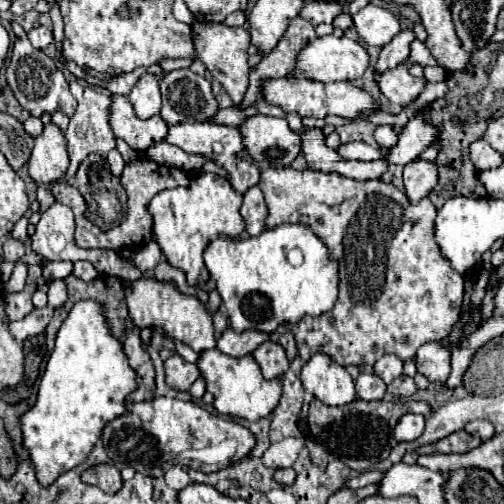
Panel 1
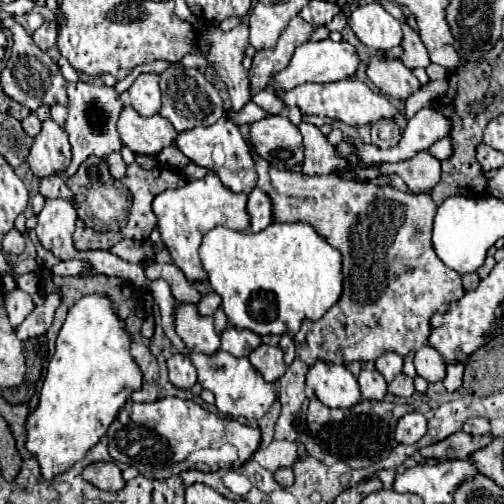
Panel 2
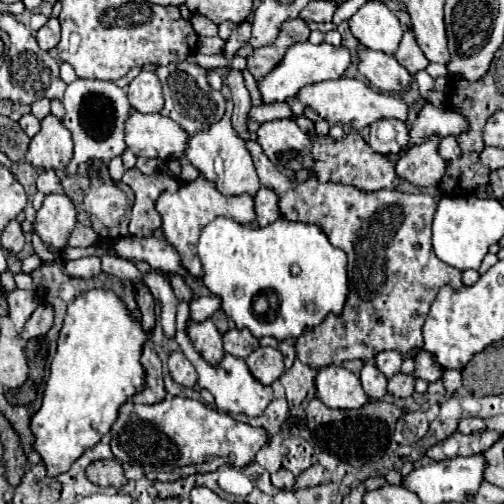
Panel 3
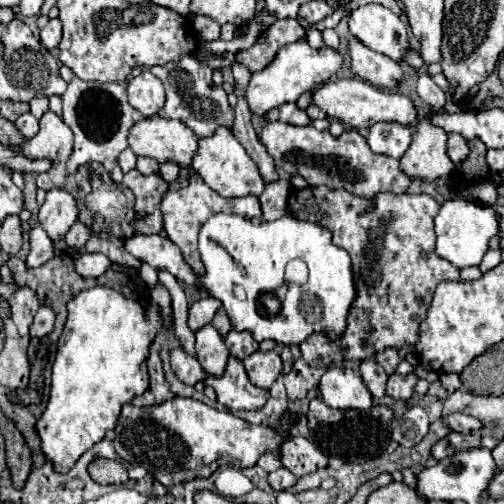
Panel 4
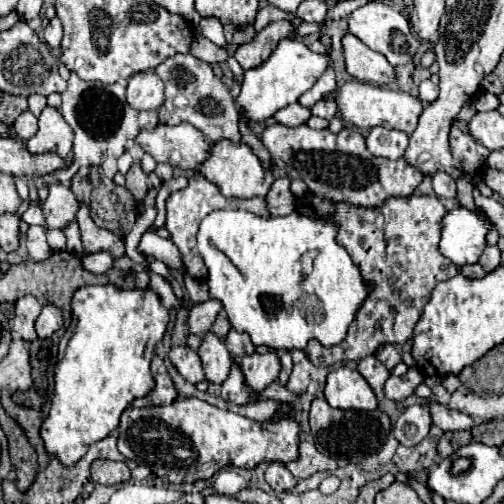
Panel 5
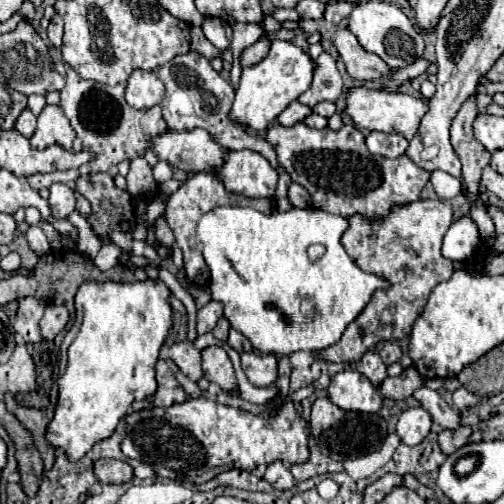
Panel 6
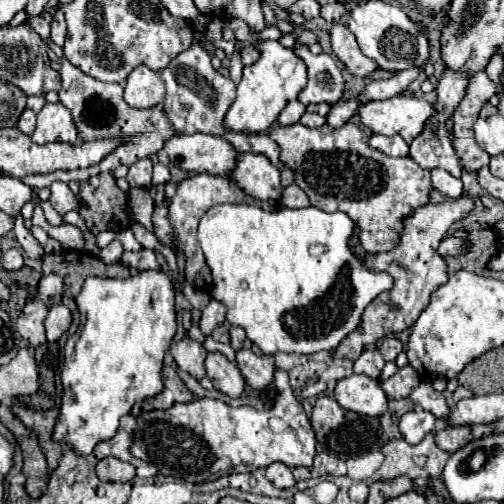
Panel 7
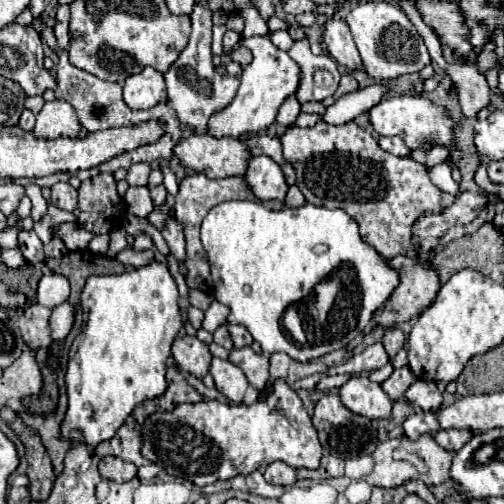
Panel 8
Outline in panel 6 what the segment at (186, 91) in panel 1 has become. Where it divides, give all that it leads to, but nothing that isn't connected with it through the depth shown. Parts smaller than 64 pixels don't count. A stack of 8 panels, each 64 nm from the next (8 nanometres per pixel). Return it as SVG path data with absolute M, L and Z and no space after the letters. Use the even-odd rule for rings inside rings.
M186 52L170 60L168 64L160 66L156 74L160 72L160 80L166 86L166 98L162 100L162 118L166 120L170 130L192 130L192 128L204 128L212 134L216 142L220 142L228 150L254 150L262 154L274 168L278 166L276 150L268 140L262 136L252 136L246 132L246 128L234 124L228 118L228 112L234 102L234 88L230 82L226 82L212 66L210 60L204 58L198 52Z

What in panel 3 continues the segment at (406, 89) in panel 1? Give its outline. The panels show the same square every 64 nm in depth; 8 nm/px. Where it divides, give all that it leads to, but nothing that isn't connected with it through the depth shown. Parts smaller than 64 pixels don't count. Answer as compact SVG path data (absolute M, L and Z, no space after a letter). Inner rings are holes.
M364 46L358 48L358 72L366 76L374 88L390 94L402 92L412 80L408 70L400 66L394 56Z

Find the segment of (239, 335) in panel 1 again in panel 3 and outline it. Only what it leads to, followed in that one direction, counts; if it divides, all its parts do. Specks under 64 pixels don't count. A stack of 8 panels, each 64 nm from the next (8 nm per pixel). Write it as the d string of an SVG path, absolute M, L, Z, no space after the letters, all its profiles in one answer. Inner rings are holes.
M244 328L244 330L228 330L224 336L224 350L236 358L248 358L256 348L258 340Z

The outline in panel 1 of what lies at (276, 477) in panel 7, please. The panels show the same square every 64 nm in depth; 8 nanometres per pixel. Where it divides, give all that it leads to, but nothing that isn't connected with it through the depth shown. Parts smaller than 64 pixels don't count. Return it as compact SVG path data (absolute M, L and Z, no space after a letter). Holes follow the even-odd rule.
M282 468L282 470L276 470L274 480L276 480L278 484L282 484L282 486L290 486L290 484L294 484L294 480L296 480L296 472L294 472L292 468Z

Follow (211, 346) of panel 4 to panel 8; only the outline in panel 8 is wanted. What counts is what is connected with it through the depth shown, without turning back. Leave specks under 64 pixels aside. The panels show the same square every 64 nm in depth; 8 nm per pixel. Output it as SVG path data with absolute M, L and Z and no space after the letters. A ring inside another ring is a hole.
M212 358L210 374L212 374L214 382L216 382L216 388L226 398L230 398L236 404L240 404L244 400L244 392L246 392L246 388L250 384L248 384L246 374L238 366L234 366L232 362L222 360L222 358Z

